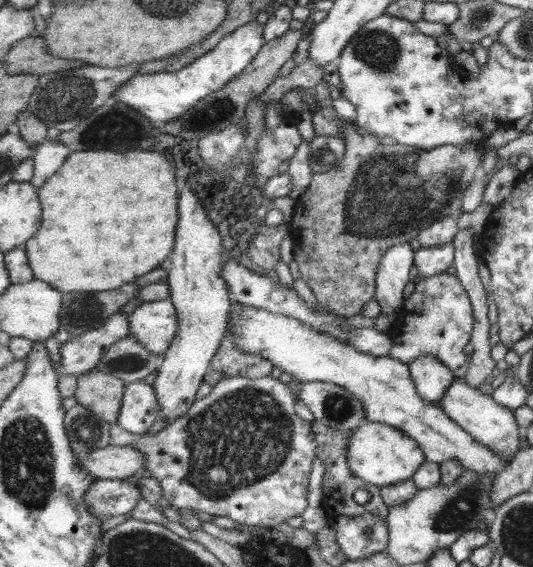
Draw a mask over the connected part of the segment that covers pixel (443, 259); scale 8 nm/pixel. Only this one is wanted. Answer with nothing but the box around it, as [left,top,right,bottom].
[416,241,453,278]

